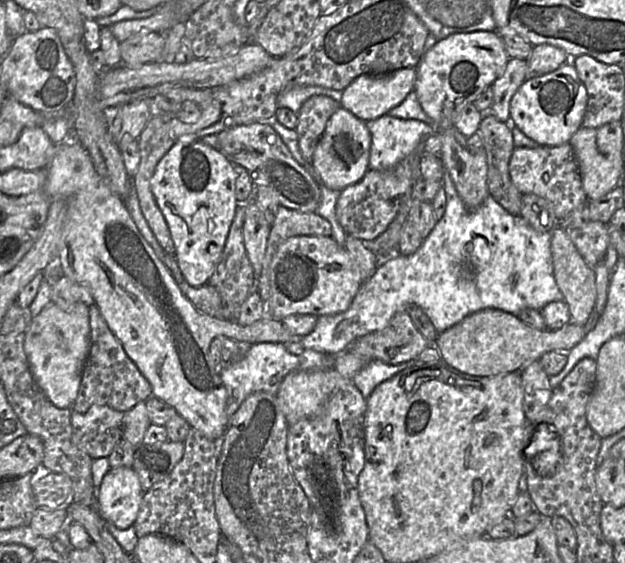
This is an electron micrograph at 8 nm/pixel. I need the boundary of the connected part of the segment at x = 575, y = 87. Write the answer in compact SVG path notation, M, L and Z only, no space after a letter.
M571 61L547 74L527 78L510 102L510 123L542 146L570 141L581 127L587 106L587 90Z

